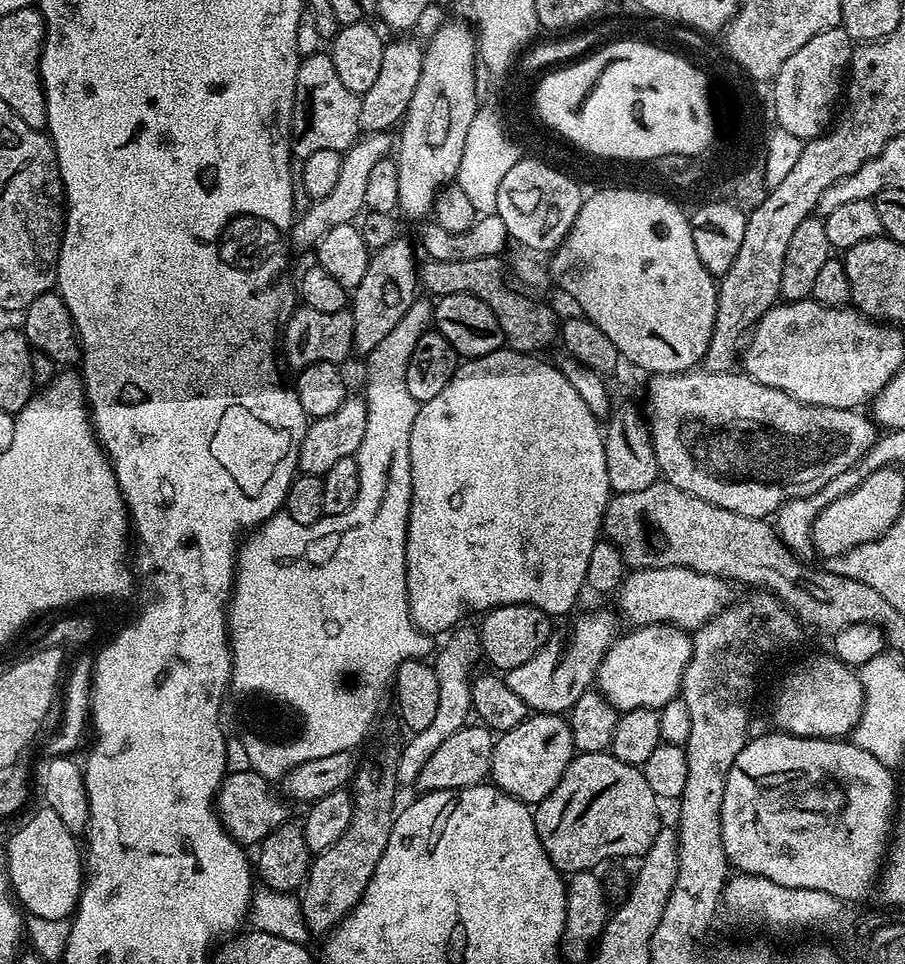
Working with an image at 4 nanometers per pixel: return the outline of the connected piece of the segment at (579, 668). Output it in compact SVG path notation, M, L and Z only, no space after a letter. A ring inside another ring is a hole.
M584 612L573 622L564 641L559 638L548 640L542 650L530 658L530 662L507 669L506 683L510 690L514 690L514 694L518 694L518 698L527 702L533 713L567 713L574 702L578 702L578 698L582 698L582 694L593 687L596 671L617 635L616 620L610 613Z

